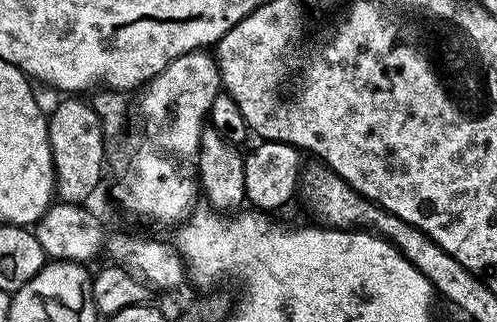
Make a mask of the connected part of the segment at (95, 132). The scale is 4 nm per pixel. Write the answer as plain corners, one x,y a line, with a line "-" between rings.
79,96
64,98
67,99
55,111
50,111
47,120
49,148
55,169
55,192
60,202
83,204
103,178
103,157
107,154
108,139
105,137
103,118
90,101
82,102

